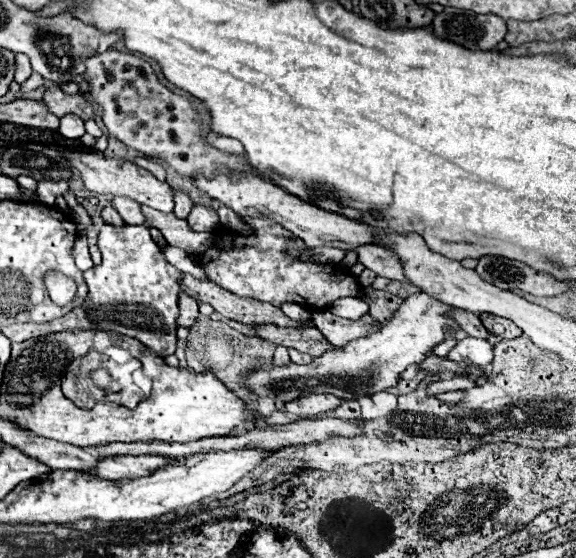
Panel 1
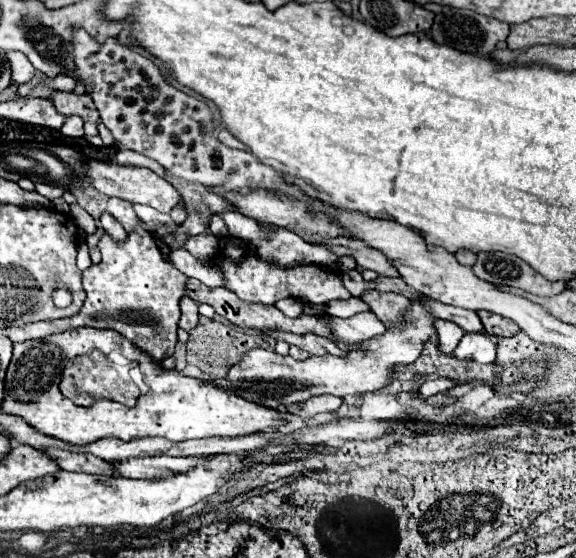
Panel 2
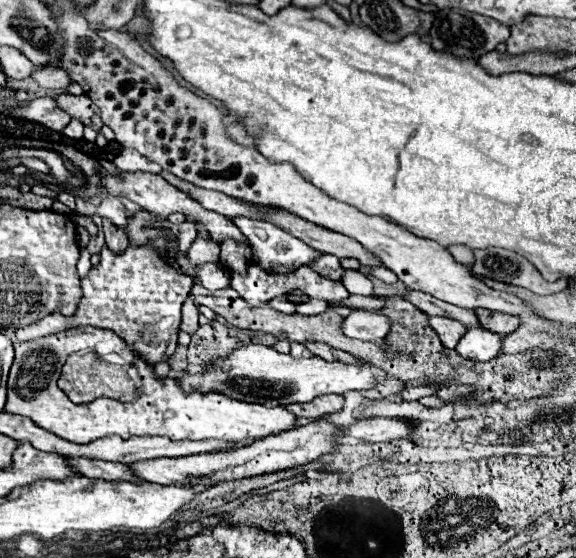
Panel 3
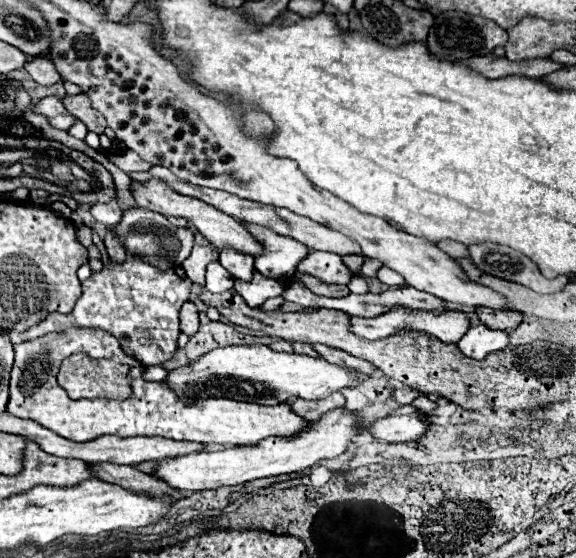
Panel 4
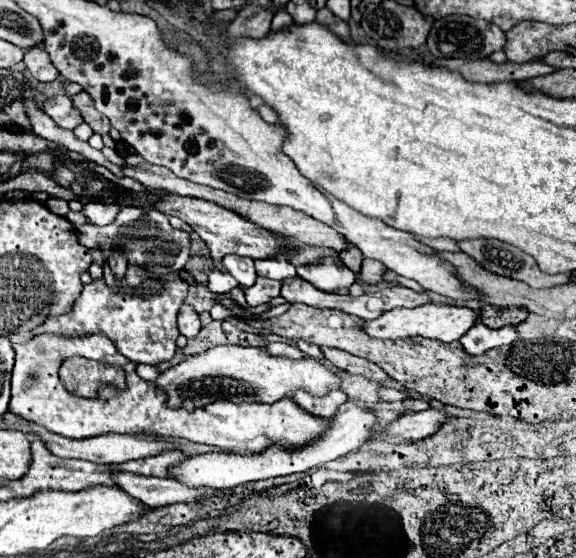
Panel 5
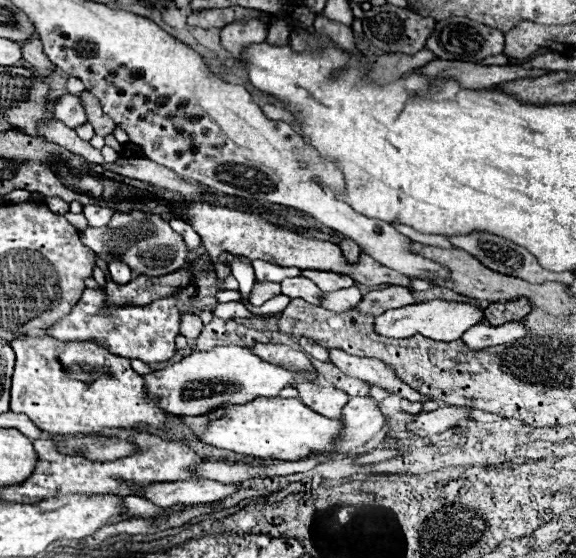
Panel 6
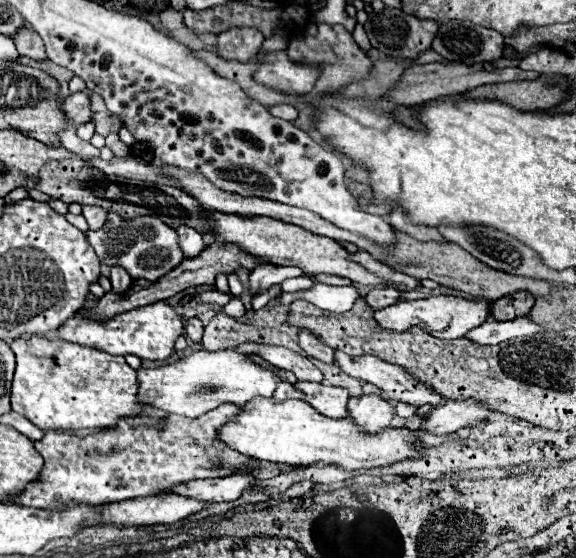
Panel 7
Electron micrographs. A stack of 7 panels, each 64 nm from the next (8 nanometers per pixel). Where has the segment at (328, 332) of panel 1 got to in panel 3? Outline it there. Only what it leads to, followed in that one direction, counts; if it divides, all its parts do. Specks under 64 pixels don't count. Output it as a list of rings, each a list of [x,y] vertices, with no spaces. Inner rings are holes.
[[[352,312],[344,318],[344,334],[358,340],[382,340],[390,332],[390,318],[382,314]]]

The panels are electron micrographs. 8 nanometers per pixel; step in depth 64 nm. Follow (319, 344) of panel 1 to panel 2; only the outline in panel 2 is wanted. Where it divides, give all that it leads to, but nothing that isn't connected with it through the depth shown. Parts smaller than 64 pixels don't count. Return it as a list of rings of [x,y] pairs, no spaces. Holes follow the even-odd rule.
[[[268,332],[272,338],[280,338],[288,344],[296,344],[298,348],[314,354],[314,356],[324,356],[324,354],[332,354],[332,356],[346,356],[346,352],[342,352],[340,348],[336,348],[336,344],[332,344],[328,338],[320,338],[314,334],[306,334],[306,336],[294,336],[288,332]]]

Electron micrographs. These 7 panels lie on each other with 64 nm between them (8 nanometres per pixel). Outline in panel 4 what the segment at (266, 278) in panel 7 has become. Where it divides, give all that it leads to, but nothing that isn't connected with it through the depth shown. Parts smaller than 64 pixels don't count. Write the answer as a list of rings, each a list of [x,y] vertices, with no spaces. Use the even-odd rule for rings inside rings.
[[[248,224],[248,230],[264,244],[266,254],[256,258],[256,270],[268,278],[292,278],[298,262],[308,256],[308,248],[294,238],[280,236],[256,224]]]

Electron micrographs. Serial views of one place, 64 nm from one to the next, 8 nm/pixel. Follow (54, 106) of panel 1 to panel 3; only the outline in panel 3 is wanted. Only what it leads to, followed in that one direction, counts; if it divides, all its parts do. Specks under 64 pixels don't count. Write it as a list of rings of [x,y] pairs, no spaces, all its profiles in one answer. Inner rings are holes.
[[[60,94],[56,98],[58,106],[68,112],[72,118],[78,118],[84,126],[90,126],[92,130],[100,132],[102,130],[102,120],[98,116],[98,108],[92,104],[92,100],[86,96],[86,94],[80,94],[80,96],[74,96],[74,94]]]

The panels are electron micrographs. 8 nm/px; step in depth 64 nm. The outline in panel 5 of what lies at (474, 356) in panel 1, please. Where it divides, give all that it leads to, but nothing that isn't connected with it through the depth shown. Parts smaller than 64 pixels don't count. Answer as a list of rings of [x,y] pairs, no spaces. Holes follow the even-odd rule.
[[[476,324],[474,328],[470,328],[470,332],[466,332],[466,336],[462,336],[460,342],[466,352],[478,356],[490,348],[500,348],[500,346],[512,344],[514,340],[518,340],[516,326],[492,330],[492,328],[486,328],[484,324]]]

